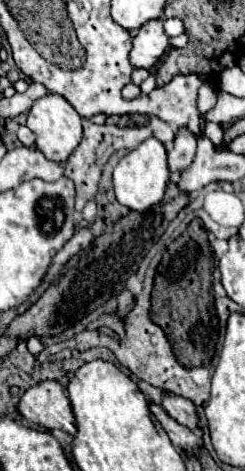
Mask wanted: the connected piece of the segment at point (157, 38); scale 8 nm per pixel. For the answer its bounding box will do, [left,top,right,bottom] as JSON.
[129,19,169,69]

